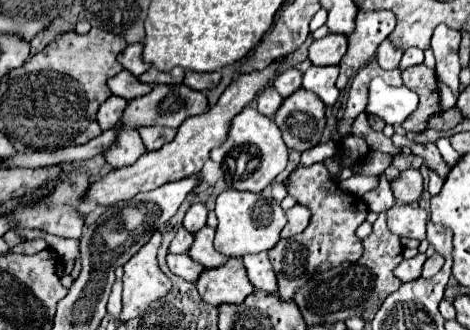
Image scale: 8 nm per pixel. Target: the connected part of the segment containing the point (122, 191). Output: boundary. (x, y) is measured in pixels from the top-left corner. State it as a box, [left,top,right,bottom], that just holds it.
[81,59,285,207]

